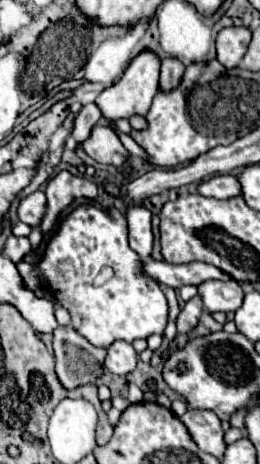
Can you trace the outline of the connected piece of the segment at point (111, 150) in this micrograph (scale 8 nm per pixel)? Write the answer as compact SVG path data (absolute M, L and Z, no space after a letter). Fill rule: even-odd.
M102 124L94 126L90 138L82 144L82 148L90 158L94 158L100 164L124 168L126 172L130 170L128 150L122 146L122 142L112 126L102 126Z

